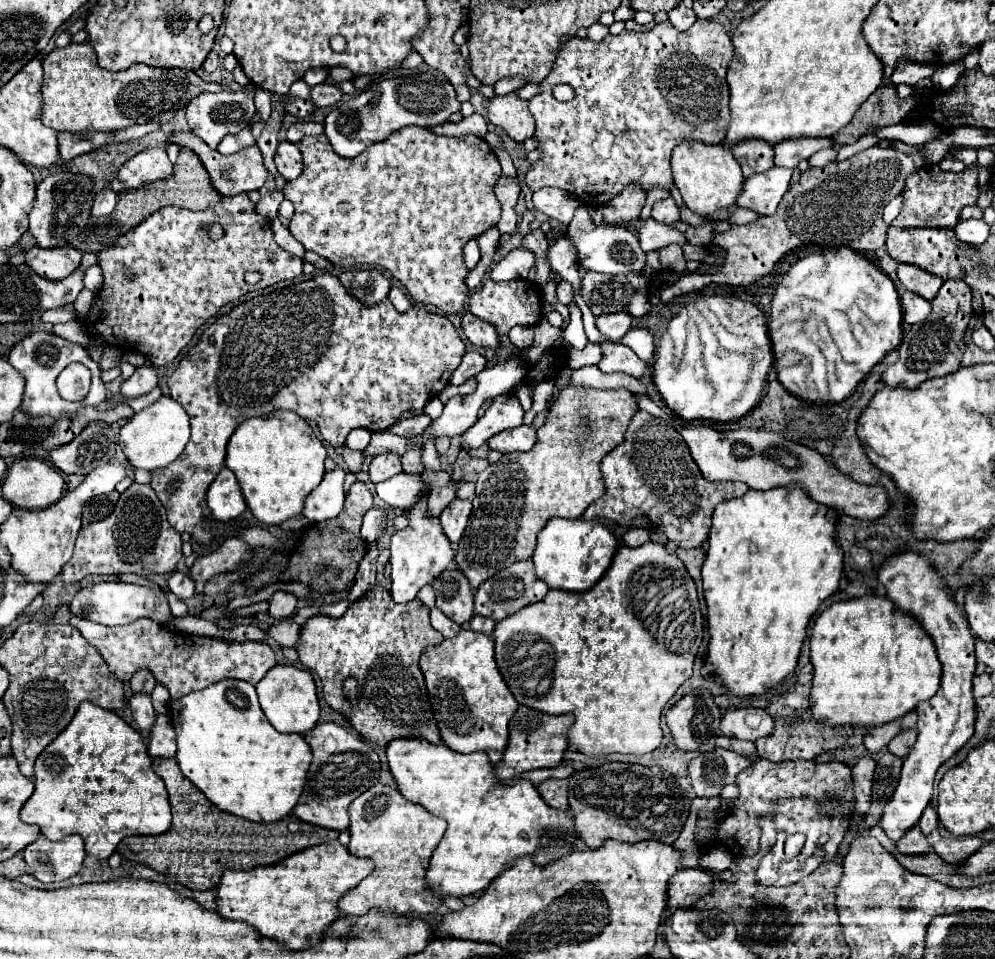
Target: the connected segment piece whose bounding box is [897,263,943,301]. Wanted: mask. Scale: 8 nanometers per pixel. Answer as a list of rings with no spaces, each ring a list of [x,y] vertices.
[[[899,263],[897,277],[899,277],[901,285],[907,291],[917,293],[917,295],[925,297],[927,301],[931,301],[937,295],[937,291],[941,289],[941,285],[943,285],[941,277],[935,277],[935,275],[923,271],[919,267],[915,267],[915,265],[903,265],[903,263]]]

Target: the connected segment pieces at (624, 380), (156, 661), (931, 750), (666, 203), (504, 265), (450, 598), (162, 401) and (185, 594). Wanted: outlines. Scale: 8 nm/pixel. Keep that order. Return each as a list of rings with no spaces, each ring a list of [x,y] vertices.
[[[597,365],[573,369],[571,373],[571,387],[583,389],[629,389],[631,393],[645,393],[645,387],[627,373],[603,373]]]
[[[71,617],[71,625],[77,627],[81,634],[105,659],[111,675],[119,681],[129,681],[131,675],[139,669],[149,669],[163,683],[171,697],[183,697],[191,691],[199,691],[215,681],[233,677],[243,679],[251,685],[259,683],[263,675],[277,665],[275,653],[267,643],[247,641],[247,643],[225,643],[209,637],[195,637],[185,633],[171,633],[163,625],[151,619],[139,619],[123,627],[97,625],[81,617]]]
[[[913,551],[895,555],[891,557],[891,561],[883,563],[877,577],[887,597],[897,605],[897,609],[913,615],[919,621],[919,625],[925,629],[925,633],[933,639],[937,657],[943,667],[939,691],[935,693],[935,697],[923,701],[915,709],[919,715],[917,743],[907,755],[907,759],[903,761],[899,785],[891,801],[885,805],[879,823],[883,831],[889,835],[889,839],[897,843],[899,837],[919,821],[921,813],[929,805],[937,769],[951,755],[955,755],[973,735],[975,699],[971,691],[971,679],[975,675],[975,655],[973,655],[975,637],[969,631],[969,623],[963,617],[957,601],[949,593],[945,593],[941,577],[935,573],[935,569],[931,569],[931,565],[927,565],[925,557],[919,557]]]
[[[671,197],[657,201],[653,205],[653,219],[663,225],[673,225],[679,221],[679,207],[675,205],[675,201]]]
[[[525,247],[511,249],[499,263],[491,269],[493,281],[509,281],[509,279],[527,279],[533,267],[533,253]]]
[[[453,565],[445,569],[433,583],[431,583],[437,601],[435,607],[447,613],[455,623],[463,625],[467,623],[473,613],[473,589],[467,581],[467,577]]]
[[[161,395],[153,405],[135,413],[121,427],[121,433],[119,433],[119,445],[127,461],[131,463],[131,467],[145,469],[145,471],[161,469],[173,463],[183,453],[187,441],[189,441],[189,417],[185,409],[169,395]]]
[[[181,571],[171,573],[167,585],[169,585],[169,591],[171,591],[177,599],[181,599],[181,601],[189,599],[189,597],[195,593],[195,583],[193,583],[193,579],[191,579],[189,575],[181,573]]]

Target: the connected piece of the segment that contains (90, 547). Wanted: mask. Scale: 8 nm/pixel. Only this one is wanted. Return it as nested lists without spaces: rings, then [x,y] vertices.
[[[133,483],[121,493],[113,513],[107,519],[81,527],[73,557],[67,565],[63,565],[61,581],[63,585],[77,585],[87,575],[171,573],[183,557],[181,545],[181,535],[169,525],[165,509],[151,485]]]

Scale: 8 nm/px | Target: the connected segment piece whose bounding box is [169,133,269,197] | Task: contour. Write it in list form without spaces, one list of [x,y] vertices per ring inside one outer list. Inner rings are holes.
[[[173,133],[169,137],[169,141],[181,145],[181,147],[187,147],[191,151],[195,151],[199,155],[199,159],[203,161],[205,169],[209,171],[209,177],[211,177],[211,183],[215,189],[219,189],[221,195],[225,197],[231,197],[231,195],[237,195],[237,193],[249,193],[249,191],[255,191],[255,189],[261,189],[267,181],[267,169],[263,165],[263,157],[261,157],[261,151],[257,145],[251,145],[251,147],[245,147],[233,155],[221,155],[219,151],[211,149],[203,139],[199,139],[197,135],[191,135],[191,133]]]

